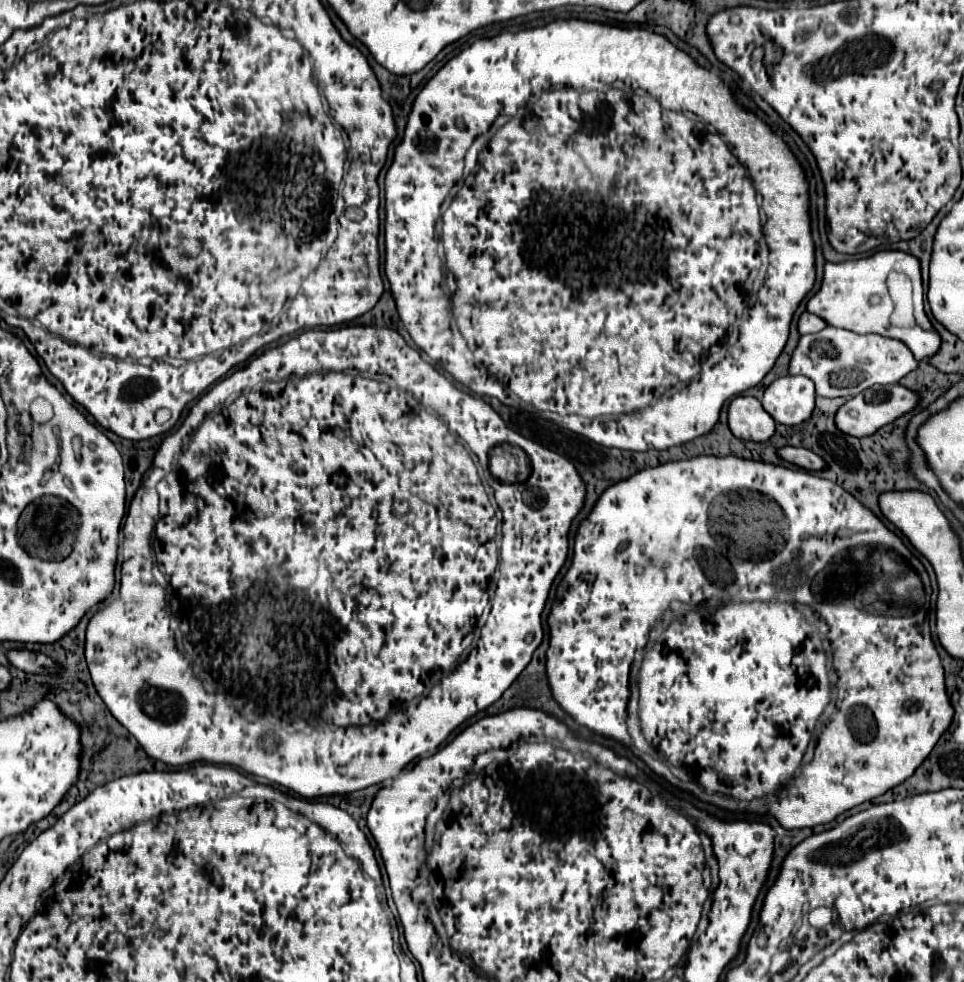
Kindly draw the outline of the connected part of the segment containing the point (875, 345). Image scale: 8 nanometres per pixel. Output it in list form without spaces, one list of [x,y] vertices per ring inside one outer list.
[[[826,327],[820,333],[800,337],[792,353],[788,373],[812,379],[816,385],[816,395],[820,397],[854,397],[872,385],[898,383],[916,367],[918,361],[902,341]]]

